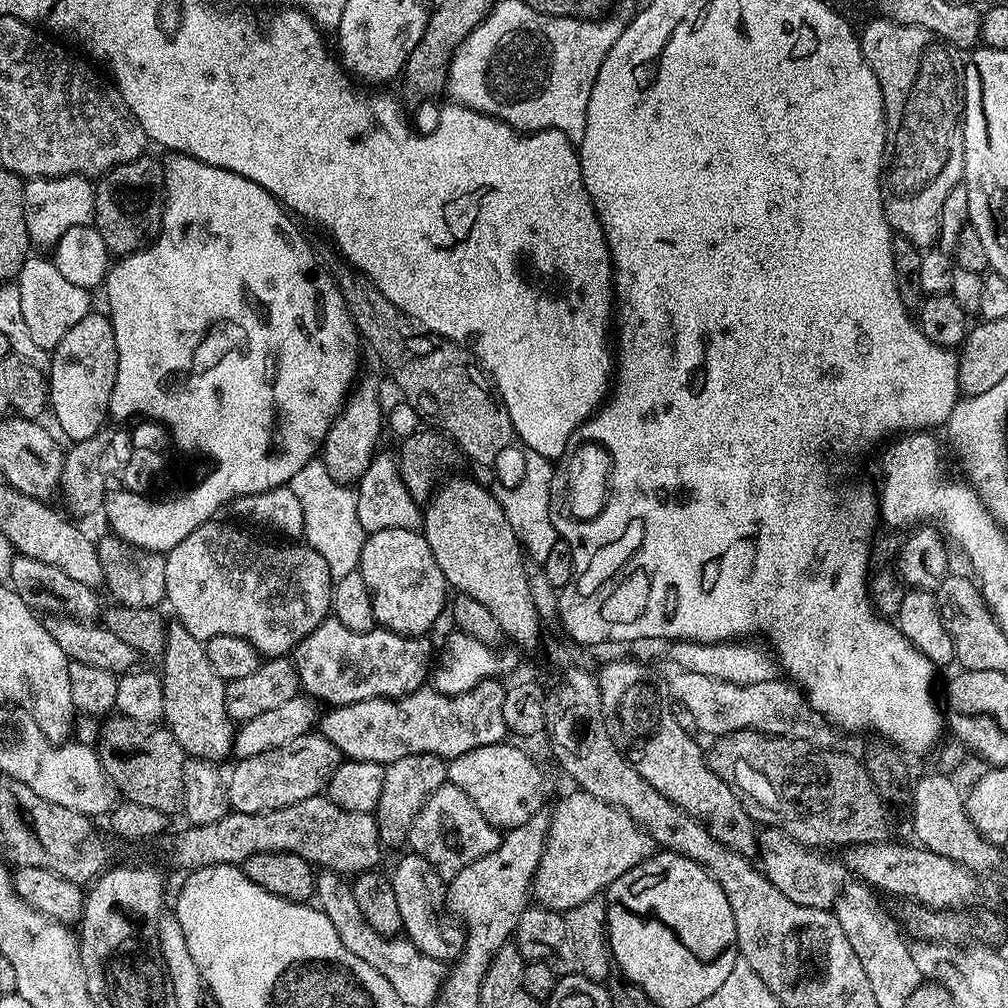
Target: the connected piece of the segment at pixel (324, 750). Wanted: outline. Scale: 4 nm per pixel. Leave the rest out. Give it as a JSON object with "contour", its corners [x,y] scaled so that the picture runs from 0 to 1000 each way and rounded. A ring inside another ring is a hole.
{"contour":[[[315,726],[306,727],[281,740],[237,754],[224,774],[227,801],[236,807],[260,807],[303,795],[318,787],[325,770],[338,756],[334,741]]]}

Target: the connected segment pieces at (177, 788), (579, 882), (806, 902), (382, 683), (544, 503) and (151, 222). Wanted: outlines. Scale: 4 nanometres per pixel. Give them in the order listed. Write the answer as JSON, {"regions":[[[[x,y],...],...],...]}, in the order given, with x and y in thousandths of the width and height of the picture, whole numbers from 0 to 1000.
{"regions":[[[[115,708],[99,718],[99,733],[94,738],[94,744],[103,767],[123,794],[168,808],[182,803],[185,747],[166,721],[138,718]]],[[[567,784],[564,790],[560,790],[553,796],[552,803],[547,803],[544,811],[544,830],[540,836],[540,846],[528,872],[527,888],[531,896],[540,901],[551,905],[564,905],[569,899],[595,889],[610,873],[617,871],[621,863],[636,857],[641,850],[647,848],[648,844],[647,828],[631,817],[629,812],[625,812],[608,798],[597,796],[580,786]]],[[[755,820],[750,827],[750,844],[759,871],[772,879],[772,883],[776,883],[784,895],[792,895],[792,899],[824,902],[843,869],[832,852],[820,853],[816,844],[798,840],[775,821]]],[[[326,613],[319,616],[308,629],[304,629],[300,637],[296,637],[288,654],[290,660],[294,662],[294,671],[298,674],[299,684],[314,696],[322,694],[322,699],[332,700],[359,696],[376,690],[393,694],[396,690],[402,690],[422,682],[427,664],[431,659],[431,639],[429,643],[425,634],[424,630],[400,631],[394,627],[388,627],[386,623],[376,621],[367,624],[366,627],[352,627],[344,621],[339,621],[339,617]]],[[[524,448],[521,453],[517,476],[508,484],[492,486],[490,491],[498,502],[507,525],[515,534],[521,551],[529,559],[539,559],[546,550],[550,538],[555,535],[545,506],[546,482],[549,478],[551,463],[546,456],[533,448]]],[[[150,153],[119,163],[94,180],[93,225],[101,232],[108,251],[118,256],[146,246],[163,218],[163,165]]]]}

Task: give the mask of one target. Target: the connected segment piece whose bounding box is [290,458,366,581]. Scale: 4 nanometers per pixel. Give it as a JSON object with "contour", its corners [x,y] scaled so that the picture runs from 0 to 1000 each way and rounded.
{"contour":[[[317,454],[304,458],[304,462],[292,470],[288,482],[292,490],[296,490],[296,498],[300,498],[301,535],[309,544],[315,546],[315,550],[319,550],[323,562],[327,562],[330,576],[354,566],[363,529],[359,518],[355,518],[352,487],[346,481],[333,477]]]}

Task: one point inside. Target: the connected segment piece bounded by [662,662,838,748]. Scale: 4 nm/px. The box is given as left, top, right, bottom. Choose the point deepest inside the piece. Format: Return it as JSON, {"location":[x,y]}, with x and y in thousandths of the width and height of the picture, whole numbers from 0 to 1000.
{"location":[772,702]}

